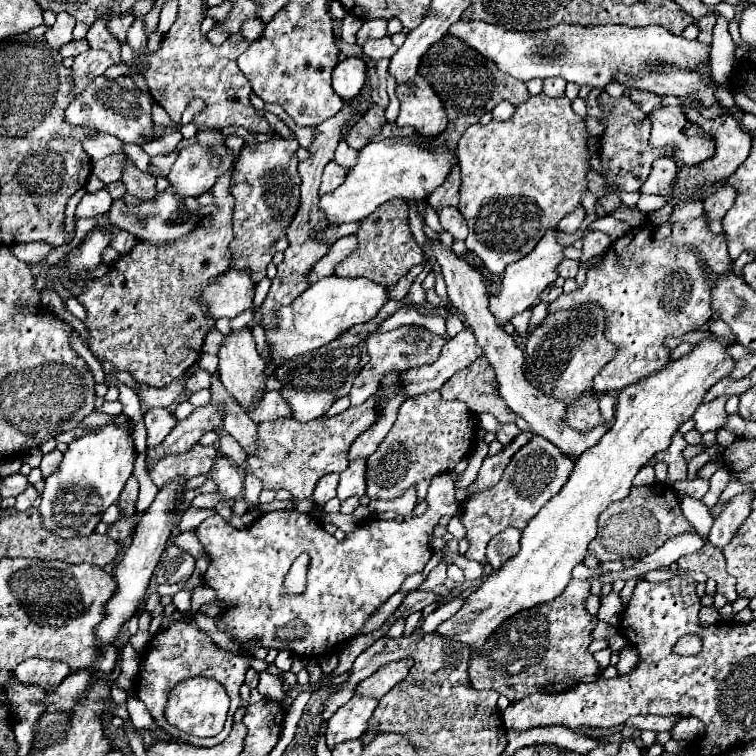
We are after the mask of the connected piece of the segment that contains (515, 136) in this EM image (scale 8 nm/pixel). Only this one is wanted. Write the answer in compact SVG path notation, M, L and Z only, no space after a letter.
M529 96L525 102L515 106L515 114L509 120L491 120L487 126L469 126L459 140L457 156L461 168L457 208L469 228L465 246L475 252L493 274L503 274L511 262L517 262L517 258L529 254L549 226L557 226L561 218L581 206L583 190L587 190L591 156L587 150L587 126L585 120L573 112L567 96Z

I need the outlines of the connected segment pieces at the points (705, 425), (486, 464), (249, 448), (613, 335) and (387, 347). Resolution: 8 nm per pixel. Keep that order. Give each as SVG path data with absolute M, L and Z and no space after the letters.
M715 398L713 402L701 404L693 414L693 420L697 422L695 430L701 434L705 434L709 430L713 430L713 432L721 430L727 424L725 402L727 402L727 398Z
M521 432L521 434L513 440L513 444L505 446L499 454L487 456L487 458L483 460L477 480L467 488L467 496L465 496L463 500L459 500L459 512L463 510L463 506L465 506L465 502L471 498L471 494L477 494L477 492L481 492L481 490L487 490L489 486L495 486L495 484L501 480L501 474L503 474L505 466L509 464L509 458L511 458L519 448L523 448L529 440L531 440L531 434Z
M211 374L211 402L215 406L221 406L221 400L225 404L225 414L223 414L223 430L231 434L247 454L253 452L255 440L257 440L257 424L247 416L247 412L237 406L235 398L221 386L219 374Z
M703 216L689 220L689 222L673 224L673 232L665 240L653 240L653 232L649 230L649 224L645 224L641 228L631 230L629 234L625 234L625 238L621 238L621 242L611 244L611 248L605 252L601 264L587 272L585 284L581 288L577 288L571 294L561 294L555 302L551 302L549 314L557 312L557 310L571 308L571 306L581 304L581 302L597 302L607 312L605 338L609 342L615 342L619 346L619 350L617 350L613 362L609 362L595 376L595 382L593 382L595 392L623 390L625 386L631 386L631 384L639 382L641 378L655 374L657 370L665 368L665 364L669 362L669 356L671 356L665 340L669 336L681 338L683 334L695 332L699 326L703 326L713 316L711 306L709 306L711 304L711 288L703 276L703 268L699 264L701 258L717 274L727 272L727 268L731 266L731 260L727 254L725 234L721 234L721 236L711 234L711 230L705 226Z
M401 326L397 330L391 332L373 332L367 338L367 350L369 350L369 364L365 364L365 368L357 374L355 384L349 392L351 396L351 406L359 406L361 402L365 402L365 398L369 398L381 384L381 378L385 376L385 372L389 370L397 370L397 372L405 372L413 366L425 366L429 362L435 362L441 356L441 350L445 346L445 338L437 336L429 330L421 330L421 334L417 334L417 338L421 338L421 342L405 342L405 334L409 334L409 330L413 330L413 326Z

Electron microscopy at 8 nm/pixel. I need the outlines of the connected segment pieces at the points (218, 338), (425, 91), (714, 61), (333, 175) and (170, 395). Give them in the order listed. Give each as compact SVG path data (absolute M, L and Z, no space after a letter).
M216 329L210 330L205 337L202 352L216 355L224 341L224 337Z
M417 74L409 82L397 84L395 94L401 102L397 126L411 126L423 136L435 136L445 130L449 122L445 106L425 78Z
M718 13L715 15L716 24L710 52L711 76L716 82L724 84L731 79L731 74L735 70L736 45L729 33L727 19Z
M331 160L331 162L325 166L319 194L333 192L337 186L341 186L341 182L345 180L345 174L347 174L347 168L343 168L343 166L339 166L337 162L333 162L333 160Z
M183 376L181 380L165 386L165 388L149 388L149 386L143 386L137 382L137 388L141 388L141 408L147 412L149 408L167 408L173 400L177 400L185 388L183 388L183 382L185 382L187 376Z

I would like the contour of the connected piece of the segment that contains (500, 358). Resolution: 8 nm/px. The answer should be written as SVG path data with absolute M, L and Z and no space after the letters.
M431 240L431 250L437 258L437 264L441 266L451 306L461 314L461 318L473 330L473 334L477 338L477 346L481 346L485 358L495 368L495 374L497 374L497 380L499 380L499 394L507 402L507 406L515 414L525 418L537 434L541 434L543 438L553 442L563 454L571 454L573 458L579 458L585 450L595 446L601 440L601 436L609 430L609 426L601 424L601 426L595 426L589 432L579 432L579 430L573 430L571 426L565 426L565 422L561 422L561 418L565 418L565 402L557 402L549 396L543 396L537 388L533 388L525 380L525 376L523 376L523 362L525 362L523 352L513 342L513 336L509 336L501 326L497 326L497 320L493 318L493 314L489 314L489 300L487 300L489 296L487 296L487 288L481 280L481 274L477 270L473 270L463 258L455 256L439 240Z

